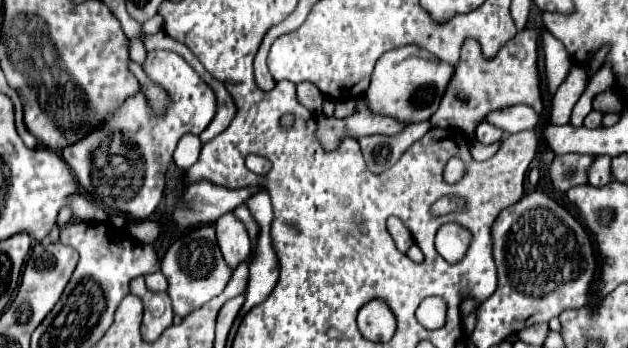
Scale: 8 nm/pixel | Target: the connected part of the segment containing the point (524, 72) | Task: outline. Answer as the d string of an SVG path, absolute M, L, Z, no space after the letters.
M544 25L538 29L524 29L518 33L510 43L506 43L494 59L484 59L476 41L468 39L462 47L460 63L456 65L456 73L448 91L442 97L440 109L432 115L432 127L442 129L460 129L464 133L476 131L476 127L484 121L484 115L500 109L512 107L518 103L534 107L538 113L544 113L544 97L540 85L540 71L538 71L538 43L544 33Z

